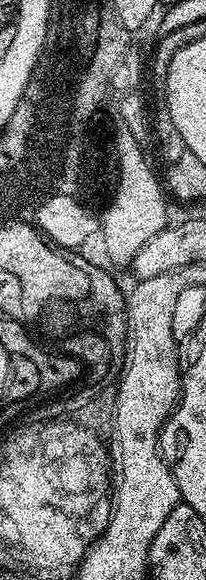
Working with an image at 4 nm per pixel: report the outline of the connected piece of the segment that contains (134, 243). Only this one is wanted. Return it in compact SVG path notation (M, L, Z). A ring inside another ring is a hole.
M122 134L122 172L119 191L109 199L110 207L100 214L100 239L102 238L103 244L106 245L107 256L118 266L124 265L125 262L126 265L133 263L136 252L140 252L140 248L144 248L144 244L152 240L152 236L165 230L168 225L167 195L160 185L159 175L158 178L154 175L154 170L142 150L143 143L136 141L132 134Z

